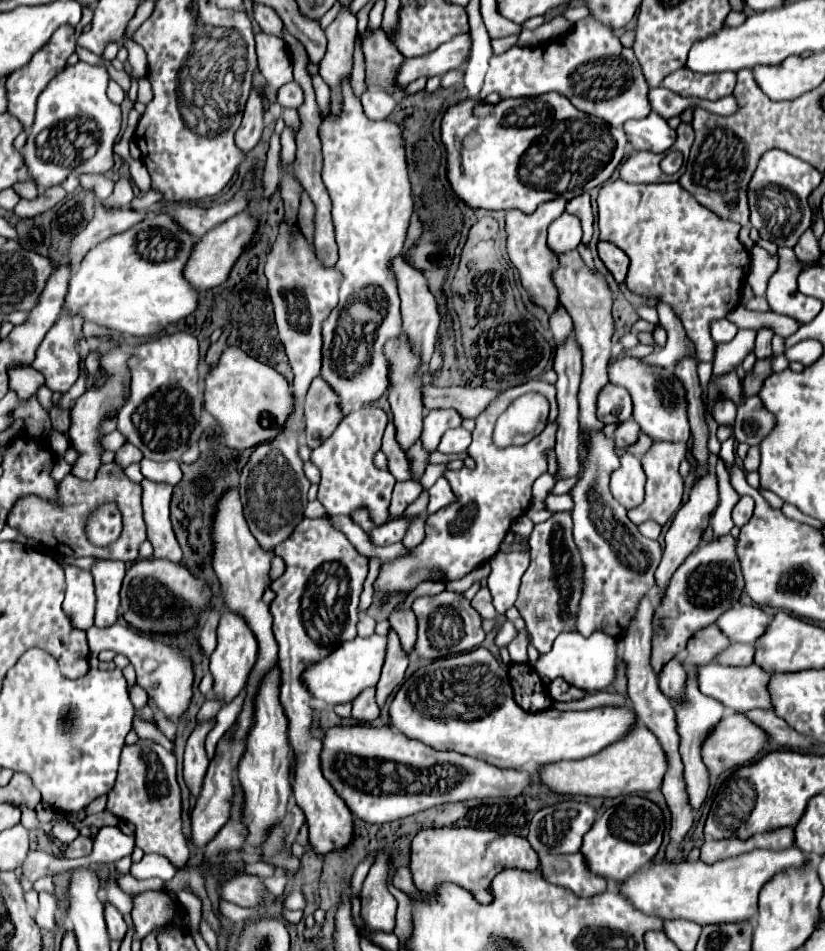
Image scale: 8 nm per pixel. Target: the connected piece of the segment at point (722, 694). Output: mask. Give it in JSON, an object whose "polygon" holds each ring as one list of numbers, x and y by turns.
{"polygon":[[708,663,708,665,700,665,696,669,696,679,698,679,698,689,720,701,724,707,730,707,732,711,740,711,746,713,750,709,772,709,770,705,770,693,768,693,768,681,770,681,772,673,766,673,764,669,758,669,758,665,750,665,750,667,726,667,726,665,718,665,718,663]]}

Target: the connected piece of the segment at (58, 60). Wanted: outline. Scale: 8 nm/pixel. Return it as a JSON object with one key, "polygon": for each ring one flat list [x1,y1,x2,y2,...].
{"polygon":[[62,25,62,27,58,27,58,33,54,33,50,37,46,47,42,47,38,53,34,53,34,57,30,59,28,65,24,65,22,69,14,71,8,77,8,83,6,83,6,87,8,87,8,101,10,101,8,103,8,113,18,117,26,129,34,123,34,109,36,109,38,95,44,91,44,87,50,83,50,79,56,77,56,73,60,73,66,67,66,61,74,53,74,49,76,49,74,27]]}

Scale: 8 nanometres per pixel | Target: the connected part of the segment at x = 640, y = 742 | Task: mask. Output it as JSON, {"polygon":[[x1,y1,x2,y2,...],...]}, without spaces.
{"polygon":[[636,721,630,733,626,733,620,741,614,741,602,753,594,753,590,757,578,761,558,761,538,767,540,785,558,795,586,795,586,797,618,797,632,793,648,793,656,791,662,785,662,777,666,773,666,757,658,739]]}

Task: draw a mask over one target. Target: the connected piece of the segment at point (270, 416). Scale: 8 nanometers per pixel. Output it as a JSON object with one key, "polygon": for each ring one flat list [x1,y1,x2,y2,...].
{"polygon":[[226,347,218,365,204,379,204,403,206,403,206,411,212,413,214,419,218,421,224,443,230,449,244,451,244,449,256,447,260,443,272,441,284,429,288,417,294,413,294,403,296,401,294,401,294,395,292,395,292,389,290,389,288,381,276,369,256,361,254,357,246,355,238,347]]}

